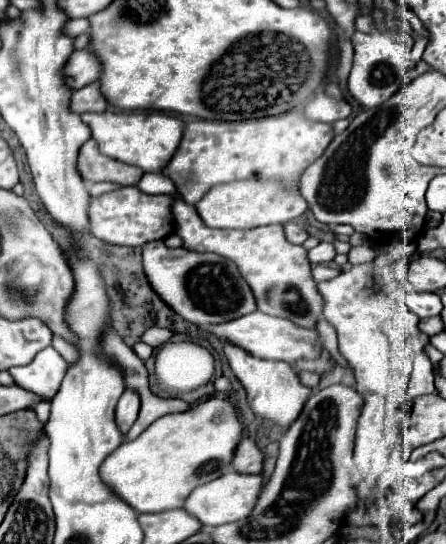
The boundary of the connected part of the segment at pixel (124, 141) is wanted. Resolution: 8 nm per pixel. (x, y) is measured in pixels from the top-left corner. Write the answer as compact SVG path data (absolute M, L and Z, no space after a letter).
M102 111L102 113L82 113L82 121L92 129L92 137L98 141L100 153L124 161L128 165L138 165L148 173L160 171L168 165L178 149L178 141L184 133L184 123L178 117L166 113L122 113L122 111Z

